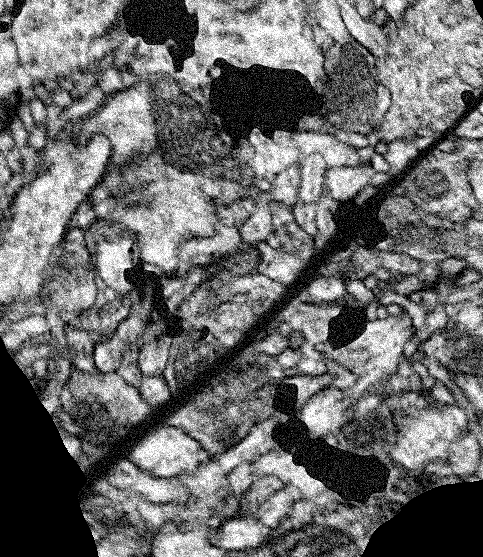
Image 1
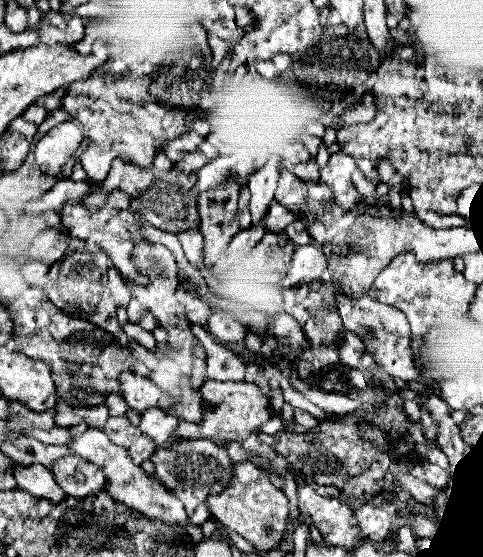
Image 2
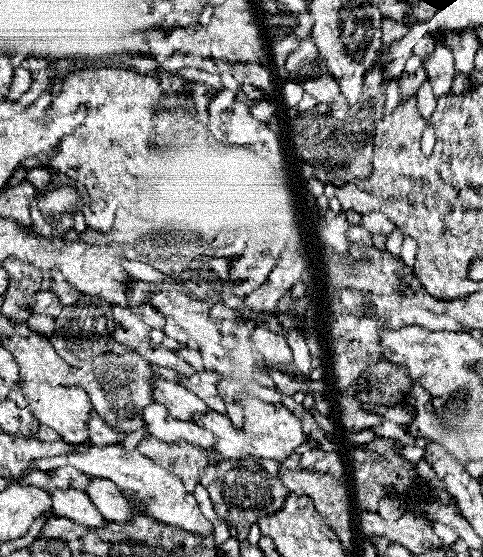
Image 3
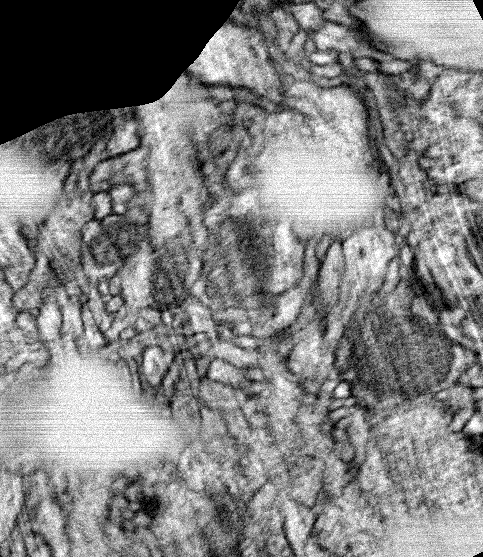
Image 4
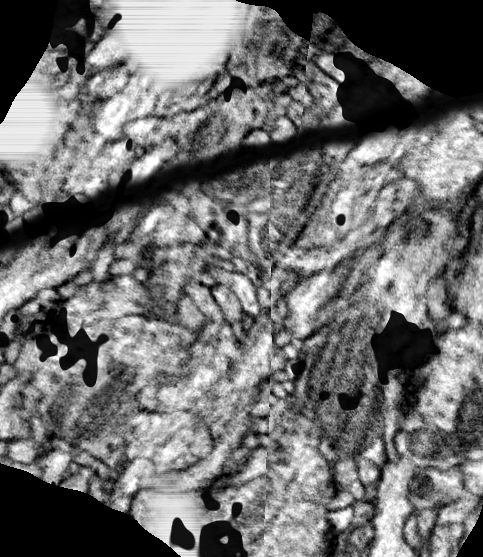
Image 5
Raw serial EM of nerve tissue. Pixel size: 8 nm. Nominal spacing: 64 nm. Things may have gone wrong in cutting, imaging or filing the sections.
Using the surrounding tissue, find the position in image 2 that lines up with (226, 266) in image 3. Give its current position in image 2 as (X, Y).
(183, 251)

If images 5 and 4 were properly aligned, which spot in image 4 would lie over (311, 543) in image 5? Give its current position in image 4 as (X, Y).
(466, 464)

